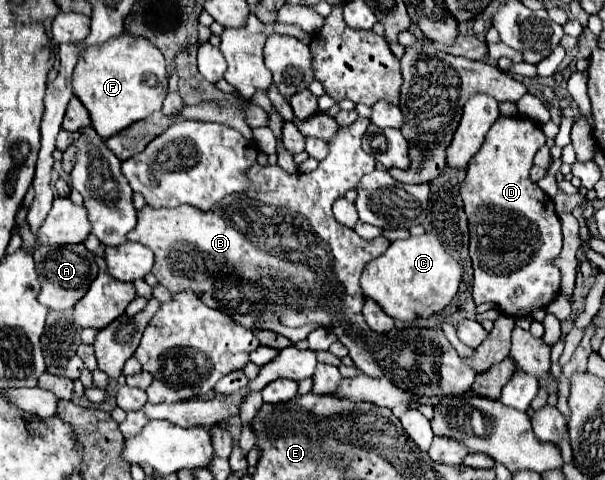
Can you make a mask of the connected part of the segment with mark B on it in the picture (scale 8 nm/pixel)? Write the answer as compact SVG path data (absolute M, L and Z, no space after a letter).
M358 118L346 128L340 126L334 140L328 140L328 156L310 174L292 176L280 166L252 166L248 170L248 178L252 180L250 192L226 196L210 212L202 212L194 206L144 206L138 212L138 224L128 234L128 240L140 242L154 252L152 274L172 294L192 288L208 308L232 316L232 320L248 330L266 328L298 342L306 340L312 330L326 328L350 350L354 364L370 378L388 378L394 386L414 394L418 400L466 394L476 380L476 372L462 362L440 328L394 328L388 334L378 334L362 316L364 294L358 284L360 272L368 260L386 252L390 240L384 236L374 240L360 238L334 218L330 204L342 198L350 188L356 188L360 178L374 170L376 160L360 148L368 124L368 118Z

